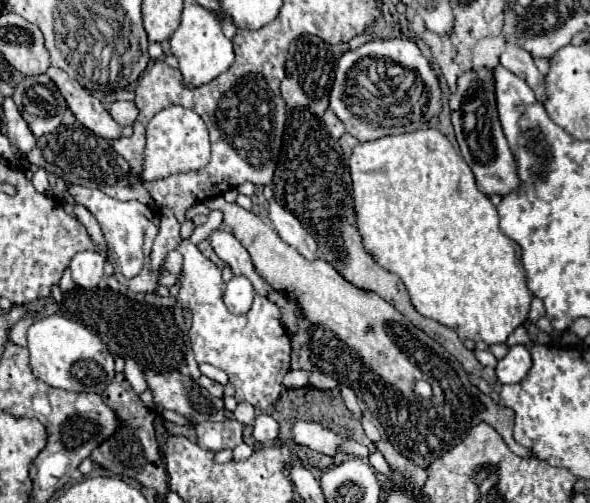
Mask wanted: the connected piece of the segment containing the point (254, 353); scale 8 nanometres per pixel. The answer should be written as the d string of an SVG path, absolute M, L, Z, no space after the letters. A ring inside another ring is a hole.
M182 240L178 250L184 254L184 280L180 284L178 300L192 312L192 328L188 336L196 362L208 362L224 370L234 386L234 398L238 402L250 402L258 410L270 408L278 402L284 388L282 380L290 370L292 352L292 340L280 320L280 310L268 298L256 296L246 314L230 314L222 302L226 284L220 278L220 268L202 256L190 240Z

